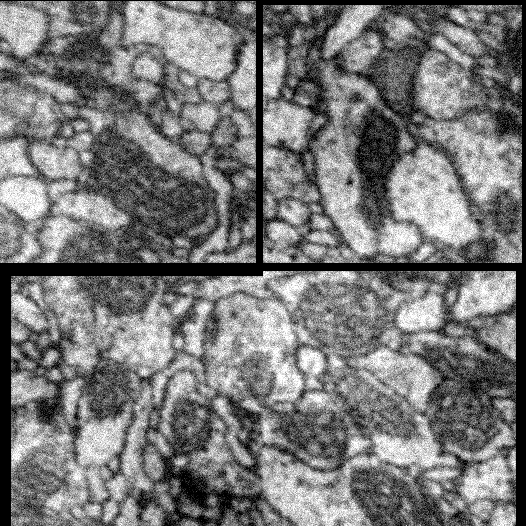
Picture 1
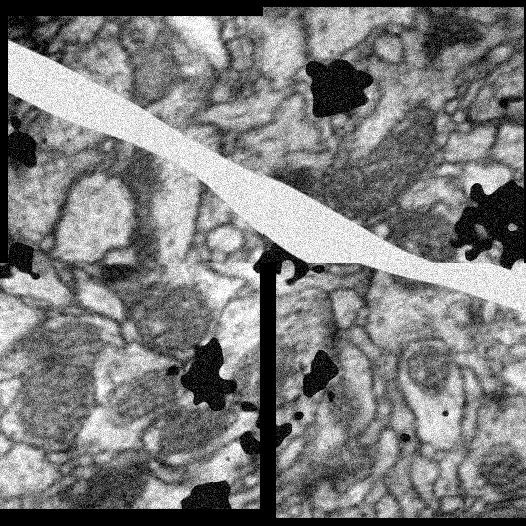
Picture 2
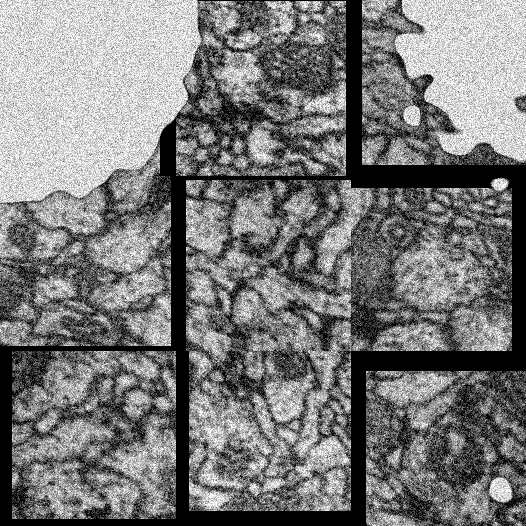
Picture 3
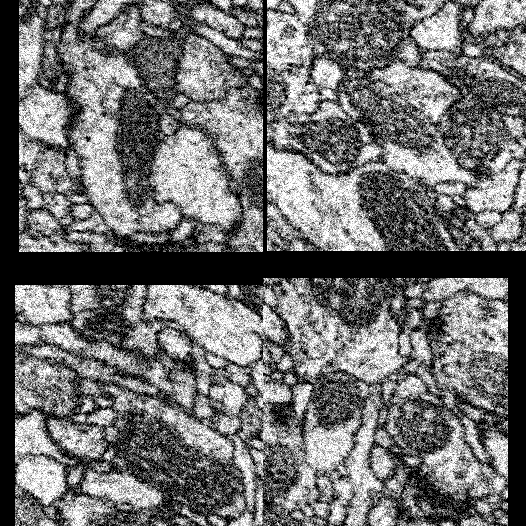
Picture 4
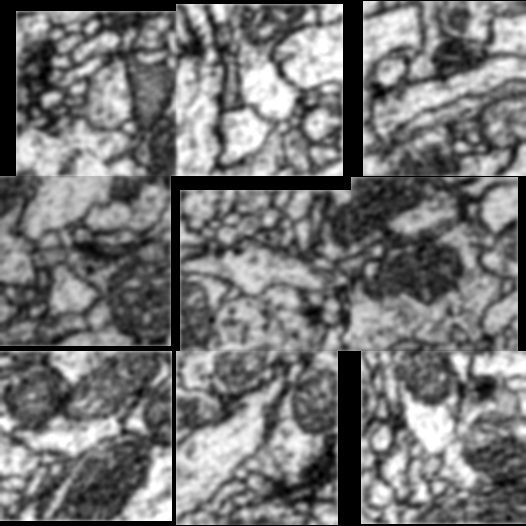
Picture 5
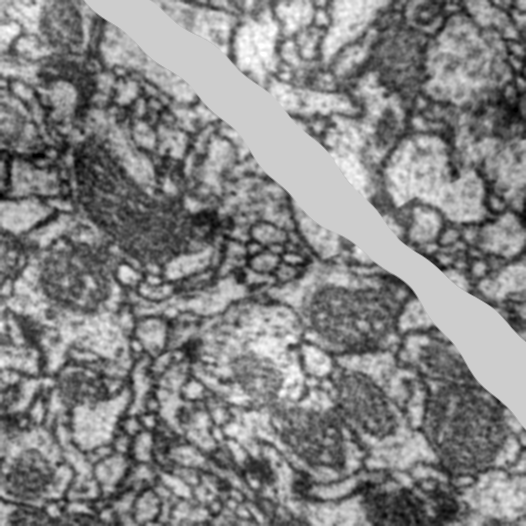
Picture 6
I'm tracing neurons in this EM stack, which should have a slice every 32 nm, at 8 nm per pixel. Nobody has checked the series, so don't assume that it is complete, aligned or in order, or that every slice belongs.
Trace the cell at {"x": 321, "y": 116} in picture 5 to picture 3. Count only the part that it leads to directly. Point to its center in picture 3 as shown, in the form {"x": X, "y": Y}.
{"x": 202, "y": 286}

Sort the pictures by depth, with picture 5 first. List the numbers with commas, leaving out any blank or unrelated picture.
5, 4, 1, 2, 6, 3

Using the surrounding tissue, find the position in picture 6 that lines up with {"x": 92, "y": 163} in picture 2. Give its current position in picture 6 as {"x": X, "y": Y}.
{"x": 433, "y": 119}

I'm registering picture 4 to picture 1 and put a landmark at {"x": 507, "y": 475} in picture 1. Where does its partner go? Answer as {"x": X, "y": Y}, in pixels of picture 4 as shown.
{"x": 515, "y": 189}

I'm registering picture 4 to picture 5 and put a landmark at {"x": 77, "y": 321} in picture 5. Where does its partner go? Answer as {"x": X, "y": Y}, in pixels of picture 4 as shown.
{"x": 434, "y": 58}

